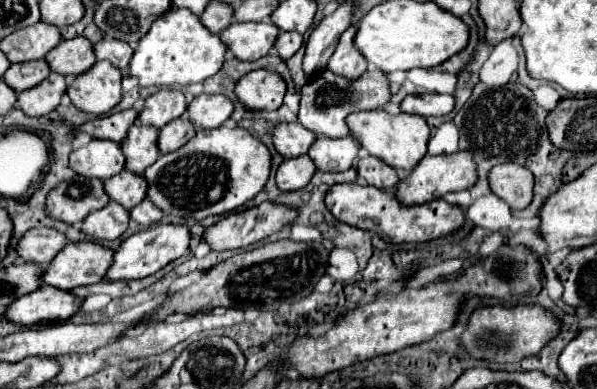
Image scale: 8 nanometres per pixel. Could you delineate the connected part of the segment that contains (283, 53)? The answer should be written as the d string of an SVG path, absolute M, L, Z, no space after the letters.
M279 33L277 41L275 41L275 49L279 53L281 59L289 59L295 55L295 51L303 45L303 37L299 33Z

